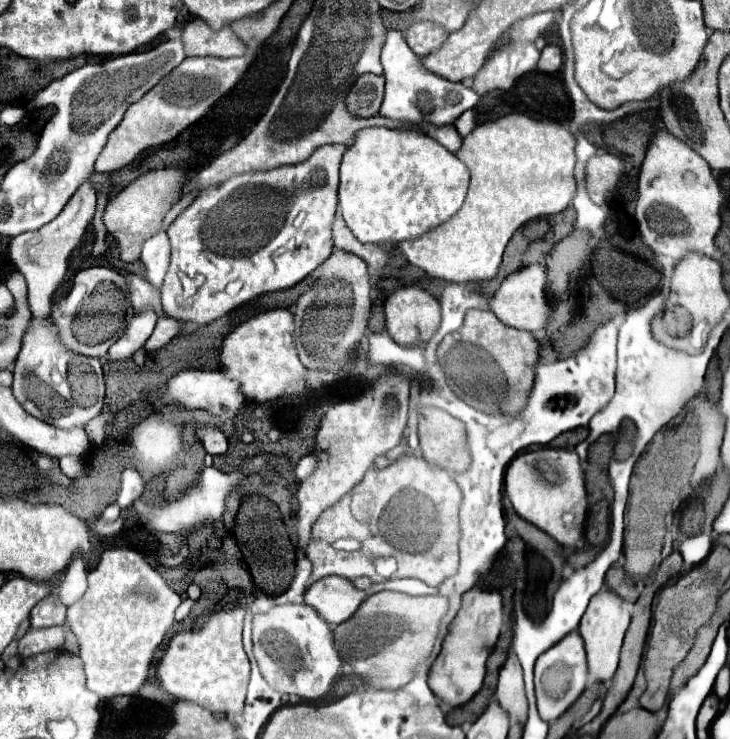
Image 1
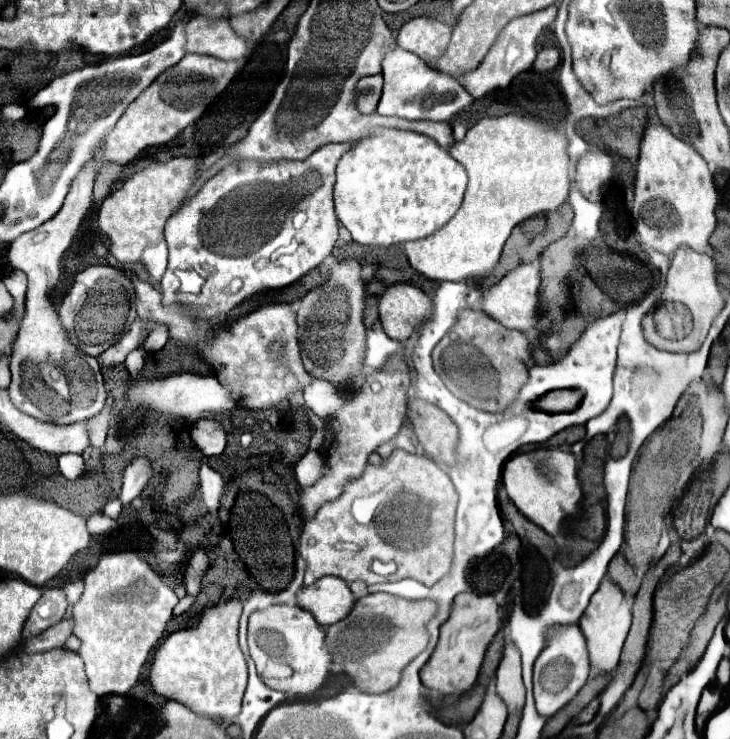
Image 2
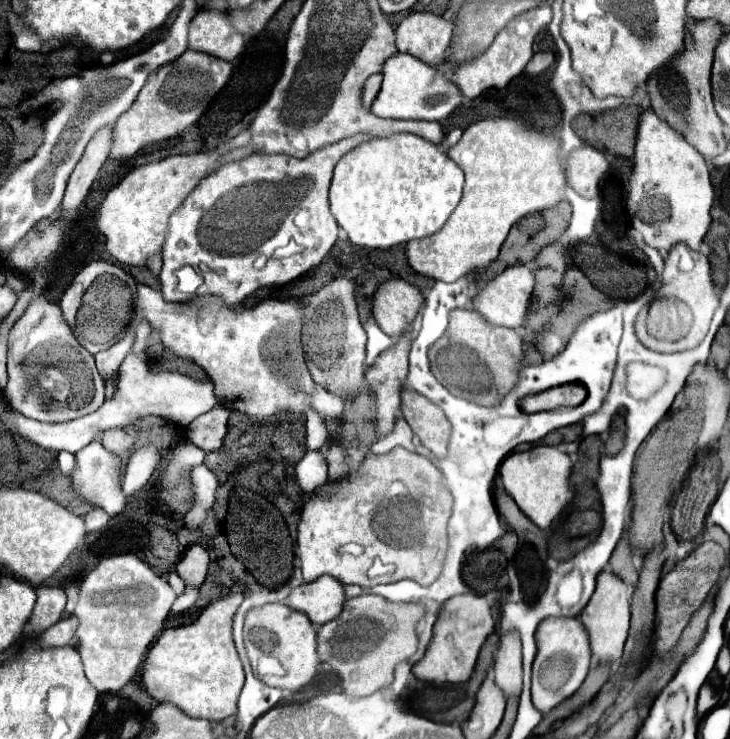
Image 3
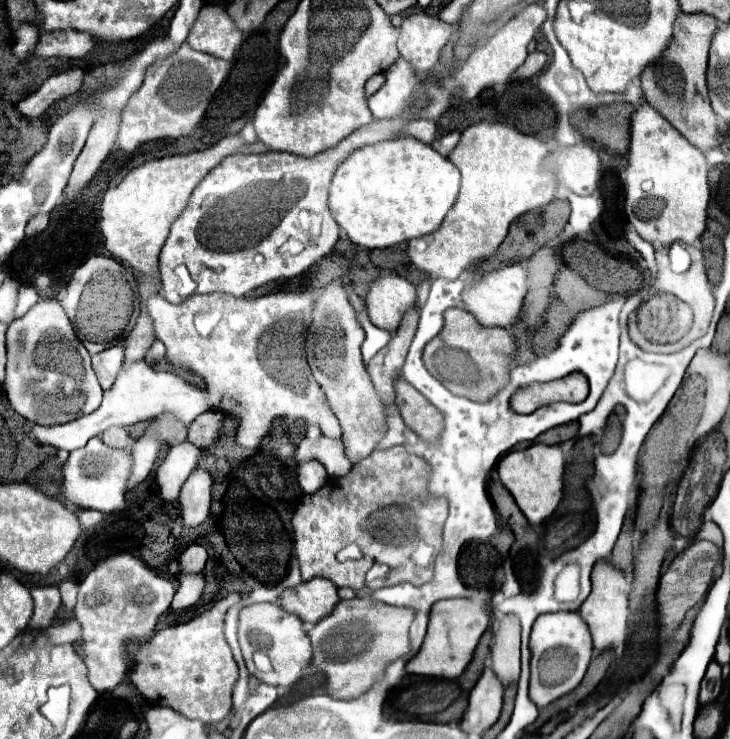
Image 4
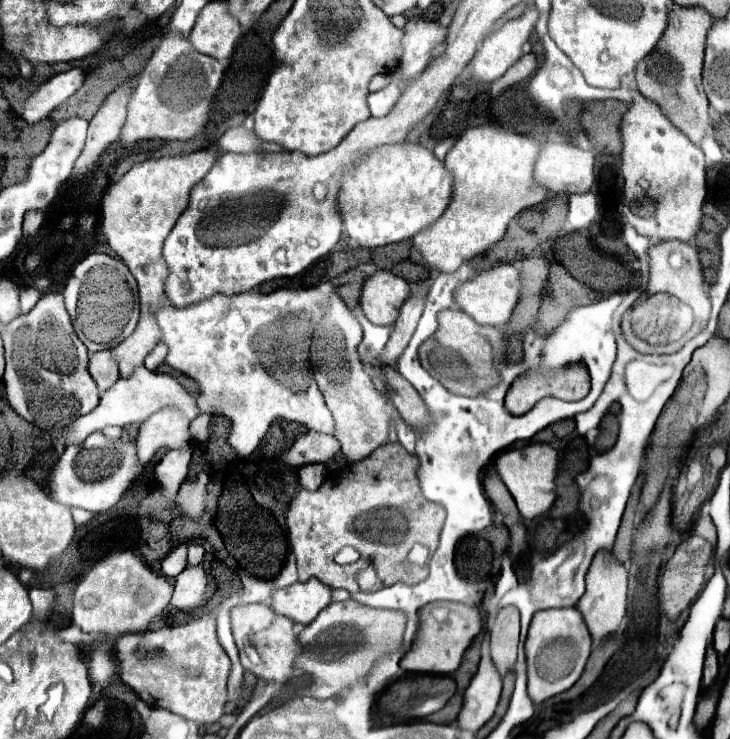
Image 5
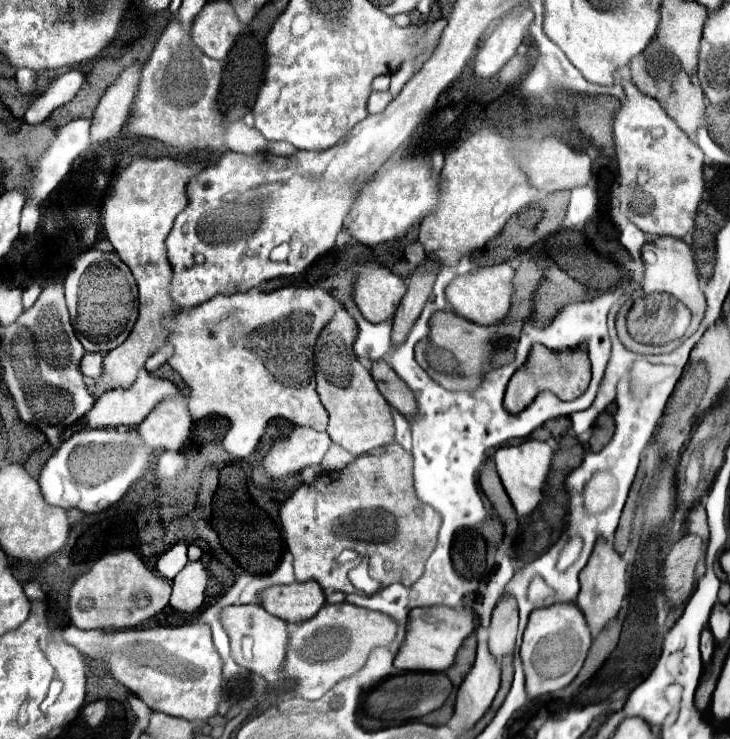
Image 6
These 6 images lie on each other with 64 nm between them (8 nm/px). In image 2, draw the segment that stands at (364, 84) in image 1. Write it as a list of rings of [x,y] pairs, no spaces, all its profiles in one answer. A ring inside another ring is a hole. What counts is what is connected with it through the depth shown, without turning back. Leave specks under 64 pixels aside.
[[[382,74],[362,78],[358,82],[358,92],[356,92],[358,110],[364,114],[374,112],[378,100],[380,100],[380,92],[382,92]]]

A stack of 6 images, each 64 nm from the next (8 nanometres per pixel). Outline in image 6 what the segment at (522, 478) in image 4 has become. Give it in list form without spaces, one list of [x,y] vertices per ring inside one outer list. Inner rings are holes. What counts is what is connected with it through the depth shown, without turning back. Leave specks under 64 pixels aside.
[[[526,440],[520,446],[502,446],[496,450],[496,454],[494,454],[496,470],[498,470],[502,486],[508,494],[512,506],[516,508],[518,516],[526,516],[526,514],[534,512],[536,506],[540,504],[550,460],[552,460],[552,448],[540,440]]]

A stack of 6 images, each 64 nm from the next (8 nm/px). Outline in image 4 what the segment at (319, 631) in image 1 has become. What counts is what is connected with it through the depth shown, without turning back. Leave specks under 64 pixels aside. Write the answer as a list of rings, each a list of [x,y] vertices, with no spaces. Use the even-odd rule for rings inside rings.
[[[278,604],[244,606],[238,614],[238,642],[248,672],[264,684],[290,688],[310,666],[312,648],[306,636],[304,622],[298,616],[284,612]]]

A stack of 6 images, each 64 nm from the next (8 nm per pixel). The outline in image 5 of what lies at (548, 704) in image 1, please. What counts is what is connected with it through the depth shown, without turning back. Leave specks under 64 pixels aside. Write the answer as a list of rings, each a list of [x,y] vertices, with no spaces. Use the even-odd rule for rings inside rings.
[[[572,606],[572,608],[552,608],[552,610],[536,612],[530,622],[526,642],[524,642],[530,698],[536,704],[540,704],[542,700],[550,696],[556,696],[568,690],[580,678],[584,664],[590,656],[590,648],[592,648],[590,632],[578,608]]]

